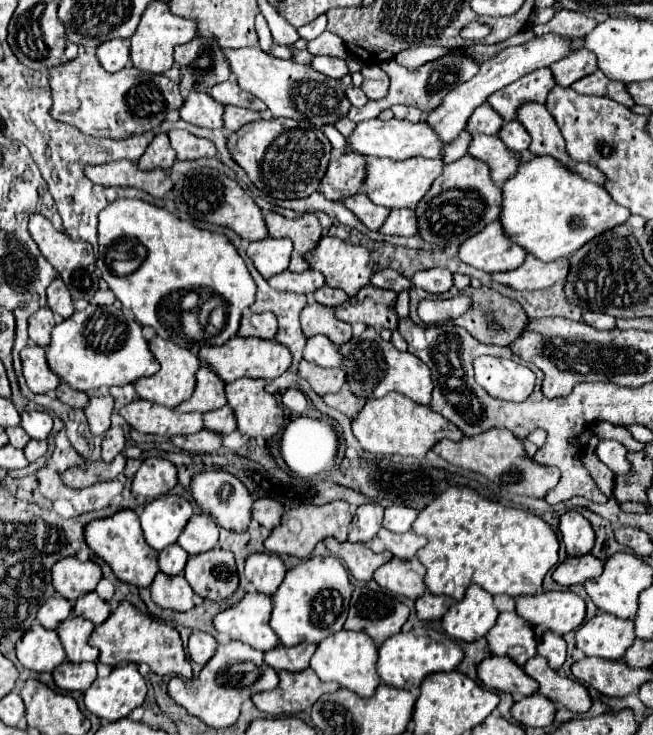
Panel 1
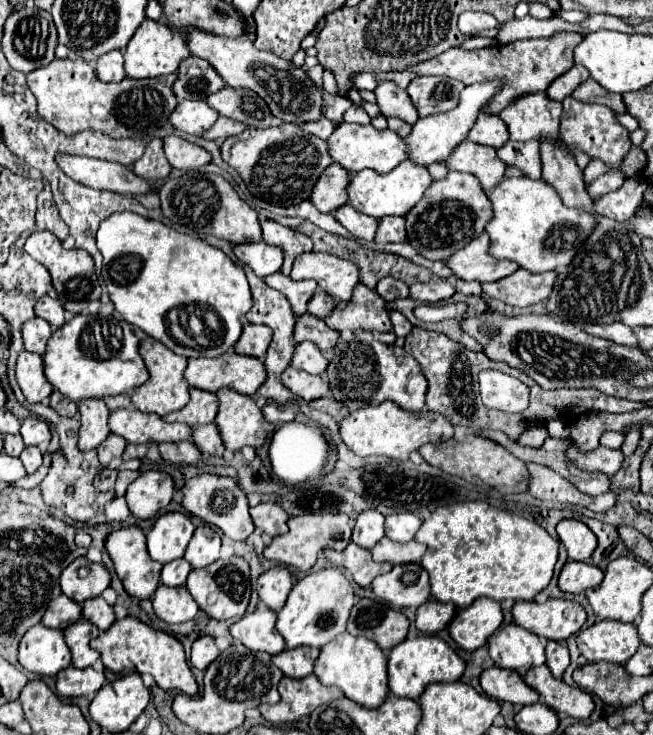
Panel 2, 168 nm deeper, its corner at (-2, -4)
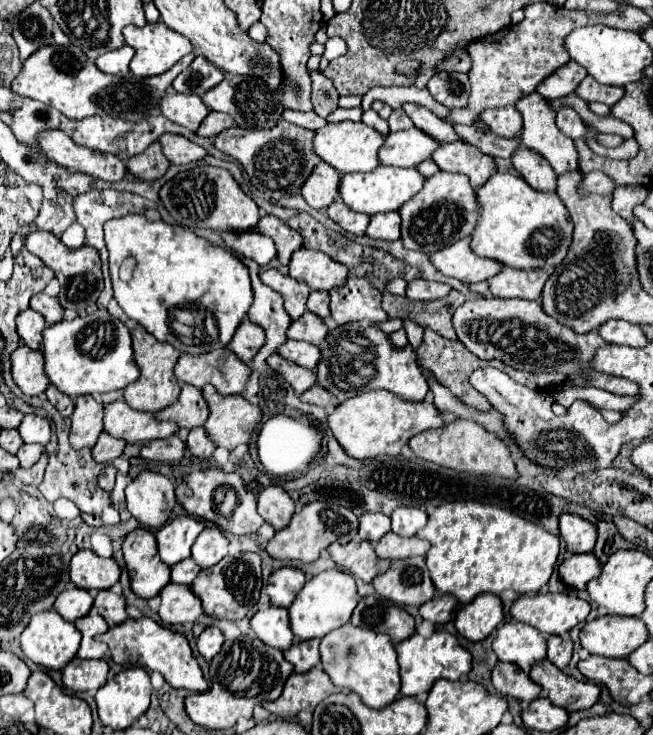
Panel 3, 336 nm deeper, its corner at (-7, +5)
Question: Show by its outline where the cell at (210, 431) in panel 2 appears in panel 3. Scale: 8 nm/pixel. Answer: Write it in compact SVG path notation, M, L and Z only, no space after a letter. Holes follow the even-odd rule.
M196 427L188 433L188 439L186 439L186 449L190 451L192 457L198 457L198 459L208 459L216 445L210 441L210 437L204 433L202 427Z

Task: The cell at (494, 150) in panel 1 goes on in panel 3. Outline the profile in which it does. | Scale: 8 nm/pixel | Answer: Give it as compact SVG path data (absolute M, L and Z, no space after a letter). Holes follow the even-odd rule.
M466 141L440 145L432 153L432 161L440 167L440 171L468 175L474 189L484 185L490 179L490 175L496 171L494 159L484 155Z

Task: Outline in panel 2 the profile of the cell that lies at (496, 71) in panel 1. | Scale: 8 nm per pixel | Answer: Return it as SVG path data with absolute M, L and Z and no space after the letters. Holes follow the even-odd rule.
M501 78L465 86L465 90L461 92L457 108L453 108L451 112L441 112L441 114L435 114L435 116L419 118L415 122L411 134L405 138L407 144L409 144L409 150L411 150L409 158L415 164L421 164L421 166L429 166L431 162L445 162L447 156L451 156L451 152L457 148L457 144L467 138L467 134L473 128L473 124L475 124L477 116L481 114L481 110L489 104L489 100L493 100L493 94L499 94L501 88L503 88Z

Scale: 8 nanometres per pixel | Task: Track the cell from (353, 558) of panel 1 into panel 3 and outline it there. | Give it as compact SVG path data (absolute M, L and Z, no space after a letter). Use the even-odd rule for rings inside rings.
M354 539L348 545L332 543L328 547L328 553L336 565L344 567L354 577L360 577L364 583L370 583L376 575L384 573L390 565L390 561L376 557L374 545L368 541Z

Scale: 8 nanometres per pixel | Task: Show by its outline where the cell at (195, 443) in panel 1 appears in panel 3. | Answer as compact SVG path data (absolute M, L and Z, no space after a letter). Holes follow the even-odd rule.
M170 435L166 439L156 439L140 447L140 457L146 461L162 461L162 463L174 463L182 459L184 443L178 435Z

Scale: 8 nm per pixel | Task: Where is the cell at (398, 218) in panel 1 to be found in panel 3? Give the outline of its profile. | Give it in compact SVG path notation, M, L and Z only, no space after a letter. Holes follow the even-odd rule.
M398 213L372 215L370 225L366 229L366 237L384 239L384 241L400 239L400 215Z

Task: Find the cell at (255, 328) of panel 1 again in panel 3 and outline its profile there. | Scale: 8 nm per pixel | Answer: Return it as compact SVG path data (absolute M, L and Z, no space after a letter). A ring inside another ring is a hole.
M244 319L244 321L240 323L240 327L236 329L232 341L228 343L228 349L230 349L232 353L236 353L236 357L238 357L242 363L250 365L252 357L256 355L256 351L258 351L262 345L264 345L264 331L262 331L258 325L254 325L254 323L250 323L248 319Z

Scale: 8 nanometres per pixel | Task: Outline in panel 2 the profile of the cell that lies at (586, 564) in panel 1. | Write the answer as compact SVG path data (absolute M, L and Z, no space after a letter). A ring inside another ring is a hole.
M567 562L559 576L559 588L569 594L579 594L603 580L603 572L591 562Z

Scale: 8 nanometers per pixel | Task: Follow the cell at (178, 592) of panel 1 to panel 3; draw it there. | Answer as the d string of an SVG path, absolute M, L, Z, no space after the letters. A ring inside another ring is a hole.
M168 583L160 593L160 609L158 615L168 625L182 625L194 623L202 613L202 603L194 595L194 591L186 585Z

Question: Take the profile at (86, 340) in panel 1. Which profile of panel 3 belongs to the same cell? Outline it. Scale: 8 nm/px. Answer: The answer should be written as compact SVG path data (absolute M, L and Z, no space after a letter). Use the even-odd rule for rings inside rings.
M106 309L72 321L60 321L44 329L44 371L50 383L68 397L118 391L134 383L140 371L132 353L130 331Z

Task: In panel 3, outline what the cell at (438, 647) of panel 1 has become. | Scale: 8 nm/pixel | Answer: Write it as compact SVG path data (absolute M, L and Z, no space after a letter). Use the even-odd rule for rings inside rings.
M436 631L430 637L422 637L414 633L406 641L396 645L400 677L402 677L402 695L420 695L428 693L436 679L458 681L472 669L470 653L458 643L458 639L448 631Z

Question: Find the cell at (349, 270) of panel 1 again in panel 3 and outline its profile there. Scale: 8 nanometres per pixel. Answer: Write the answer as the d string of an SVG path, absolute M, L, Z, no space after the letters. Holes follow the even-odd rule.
M296 249L290 259L290 277L302 281L310 291L330 291L348 279L348 267L312 249Z

